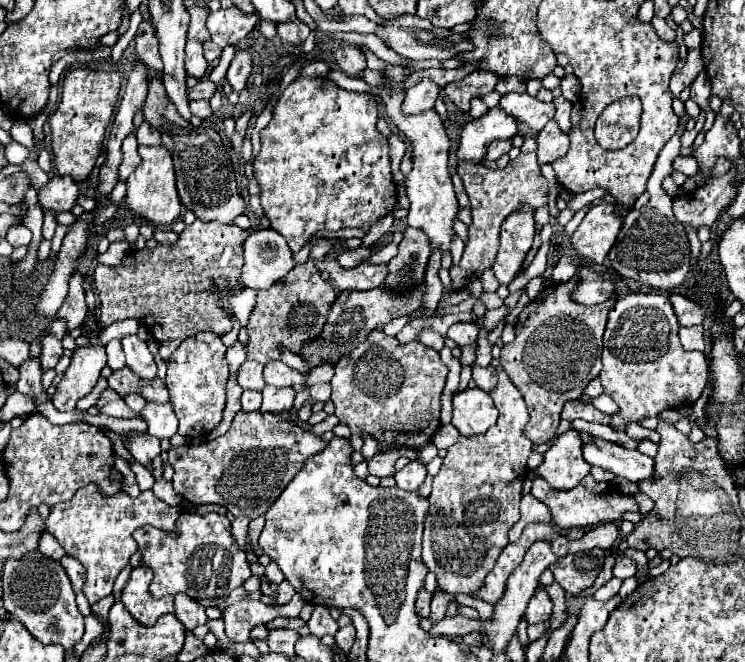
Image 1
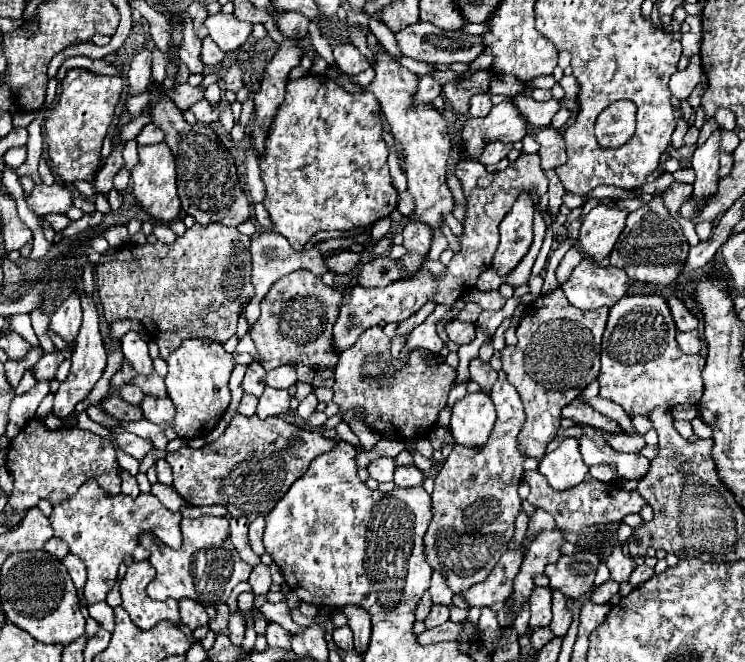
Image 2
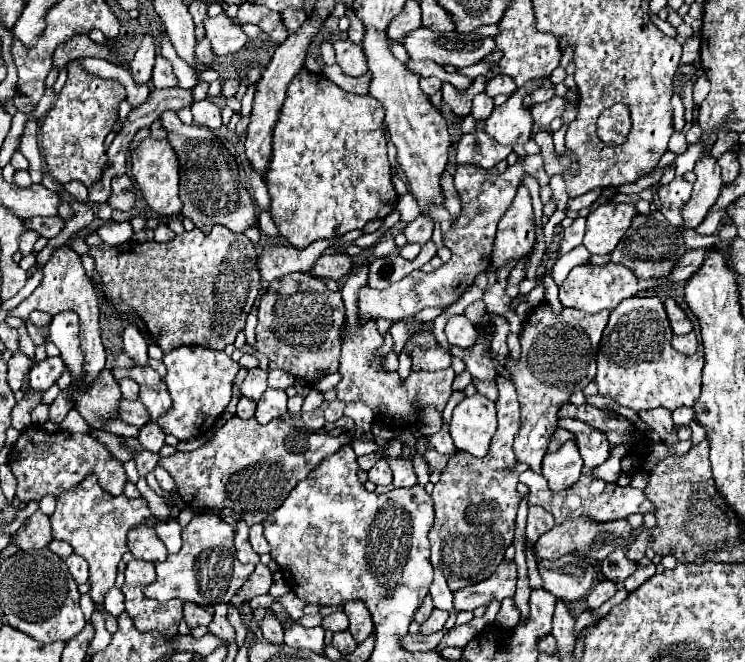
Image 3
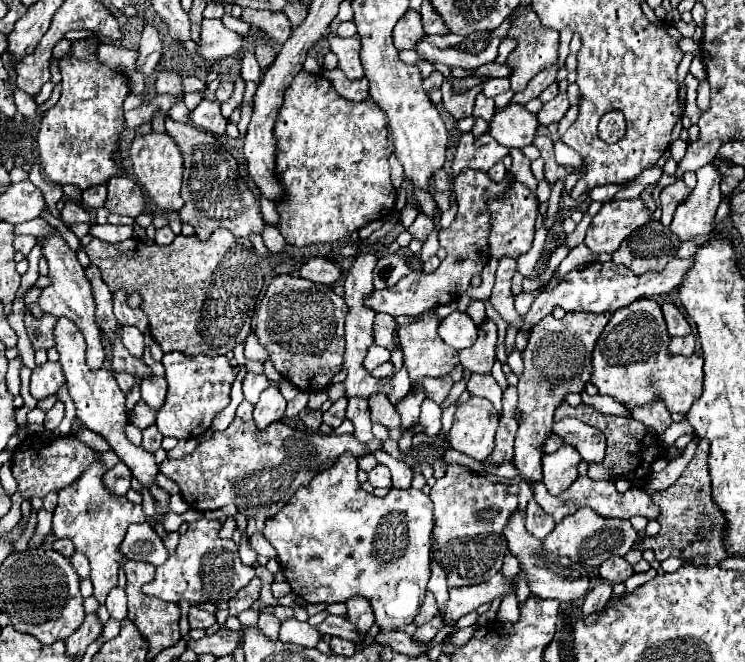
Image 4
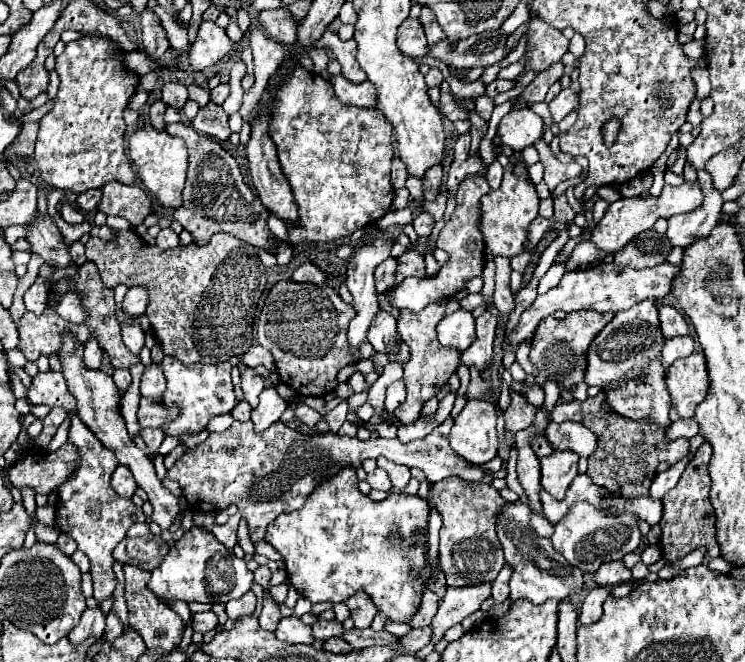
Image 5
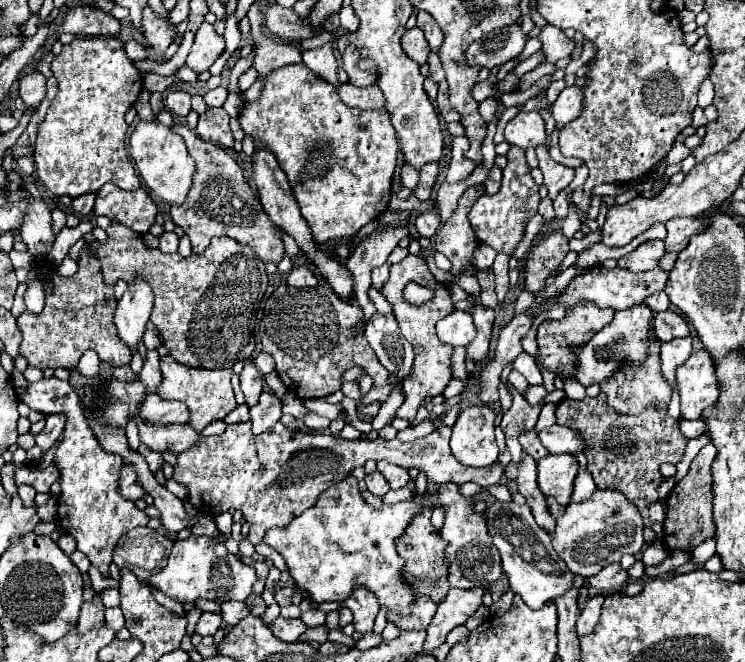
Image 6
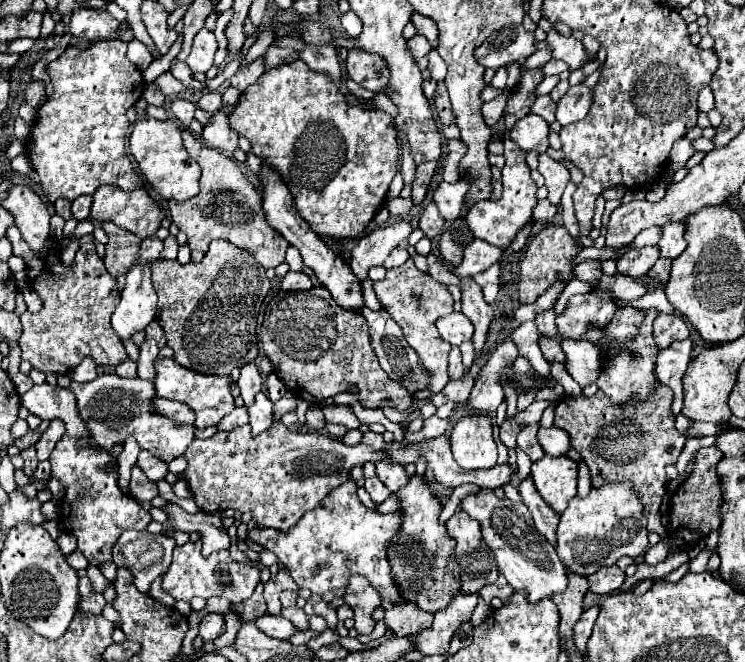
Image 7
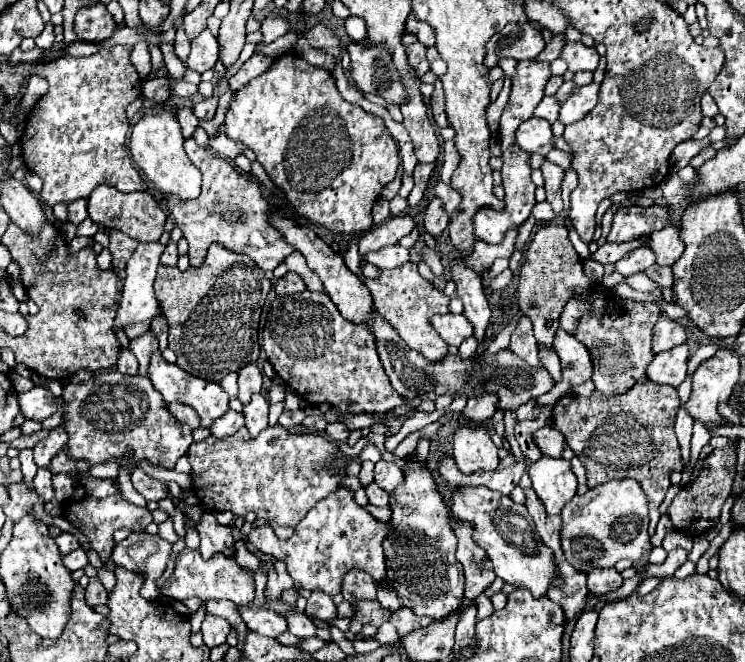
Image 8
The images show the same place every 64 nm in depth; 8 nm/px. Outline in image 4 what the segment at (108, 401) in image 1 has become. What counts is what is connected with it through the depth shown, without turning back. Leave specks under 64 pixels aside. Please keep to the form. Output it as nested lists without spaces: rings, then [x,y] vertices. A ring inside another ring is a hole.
[[[142,400],[128,412],[128,424],[138,426],[140,430],[154,424],[154,420],[156,420],[156,412],[152,408],[148,408],[148,404]]]

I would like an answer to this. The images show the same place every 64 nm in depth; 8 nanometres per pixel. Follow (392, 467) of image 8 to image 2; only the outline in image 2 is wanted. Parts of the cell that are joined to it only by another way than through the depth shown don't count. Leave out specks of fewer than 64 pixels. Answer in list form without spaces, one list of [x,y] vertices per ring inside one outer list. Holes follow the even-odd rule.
[[[340,422],[337,425],[336,432],[339,439],[347,441],[360,449],[360,441],[358,437],[351,431],[350,427],[345,422]],[[398,466],[394,472],[394,484],[398,488],[416,488],[422,486],[424,472],[418,466]]]

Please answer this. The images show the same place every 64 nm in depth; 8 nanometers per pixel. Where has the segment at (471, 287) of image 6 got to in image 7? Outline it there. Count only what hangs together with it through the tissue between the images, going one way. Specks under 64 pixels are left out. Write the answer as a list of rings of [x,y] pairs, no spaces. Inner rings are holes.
[[[428,254],[428,272],[430,272],[430,276],[432,276],[434,280],[438,280],[438,282],[442,282],[442,284],[446,284],[446,286],[448,286],[448,284],[460,286],[460,282],[462,282],[454,272],[446,270],[446,266],[442,266],[434,254]]]

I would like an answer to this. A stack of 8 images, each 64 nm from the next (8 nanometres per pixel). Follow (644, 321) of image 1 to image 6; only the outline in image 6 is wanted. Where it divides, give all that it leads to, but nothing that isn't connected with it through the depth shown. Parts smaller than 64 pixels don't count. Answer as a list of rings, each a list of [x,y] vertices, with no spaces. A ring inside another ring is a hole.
[[[636,304],[634,308],[616,312],[614,320],[606,324],[600,332],[596,332],[594,338],[584,348],[578,350],[580,362],[576,368],[576,380],[584,386],[602,384],[602,380],[610,380],[610,376],[618,372],[622,364],[630,364],[630,366],[644,364],[648,356],[648,346],[652,342],[658,342],[652,330],[652,320],[654,320],[654,312],[646,304]],[[706,350],[693,353],[676,372],[676,390],[680,394],[682,418],[698,420],[702,410],[716,402],[718,382],[714,376],[714,364]]]

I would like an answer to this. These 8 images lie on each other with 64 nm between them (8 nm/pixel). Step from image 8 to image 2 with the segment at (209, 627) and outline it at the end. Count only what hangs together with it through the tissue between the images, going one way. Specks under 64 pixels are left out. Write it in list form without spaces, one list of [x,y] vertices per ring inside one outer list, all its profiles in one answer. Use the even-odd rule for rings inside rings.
[[[180,600],[180,622],[190,630],[208,624],[208,614],[202,604],[194,604],[194,600]]]

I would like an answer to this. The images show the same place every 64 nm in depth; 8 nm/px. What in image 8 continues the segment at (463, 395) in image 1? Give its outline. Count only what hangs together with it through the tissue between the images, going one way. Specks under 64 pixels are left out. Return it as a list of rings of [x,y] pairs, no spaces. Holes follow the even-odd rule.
[[[464,424],[456,430],[452,452],[456,466],[470,474],[474,470],[494,470],[498,466],[498,448],[484,424]]]

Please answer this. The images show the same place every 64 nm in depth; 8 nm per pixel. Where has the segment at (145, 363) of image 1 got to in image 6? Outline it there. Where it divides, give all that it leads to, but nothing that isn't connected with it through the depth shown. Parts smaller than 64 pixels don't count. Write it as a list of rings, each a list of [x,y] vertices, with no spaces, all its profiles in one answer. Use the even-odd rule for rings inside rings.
[[[144,280],[130,282],[124,296],[118,300],[114,324],[118,328],[118,336],[126,342],[130,350],[136,350],[138,344],[142,342],[142,334],[150,318],[152,304],[154,294]]]

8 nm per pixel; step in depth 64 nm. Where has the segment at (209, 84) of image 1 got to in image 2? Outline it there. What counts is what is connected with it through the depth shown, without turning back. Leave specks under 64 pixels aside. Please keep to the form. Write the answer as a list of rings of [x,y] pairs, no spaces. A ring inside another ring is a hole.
[[[178,84],[172,92],[166,92],[166,94],[174,100],[174,104],[176,104],[180,110],[188,110],[192,104],[196,104],[198,100],[204,98],[204,92],[206,92],[204,86]]]

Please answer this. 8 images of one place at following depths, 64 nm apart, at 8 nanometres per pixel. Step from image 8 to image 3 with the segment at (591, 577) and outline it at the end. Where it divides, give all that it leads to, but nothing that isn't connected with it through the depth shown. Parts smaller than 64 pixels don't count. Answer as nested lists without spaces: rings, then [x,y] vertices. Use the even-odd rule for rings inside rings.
[[[616,548],[604,562],[602,562],[602,572],[608,580],[612,582],[624,582],[628,576],[634,574],[634,570],[638,568],[636,562],[626,558],[624,548]]]

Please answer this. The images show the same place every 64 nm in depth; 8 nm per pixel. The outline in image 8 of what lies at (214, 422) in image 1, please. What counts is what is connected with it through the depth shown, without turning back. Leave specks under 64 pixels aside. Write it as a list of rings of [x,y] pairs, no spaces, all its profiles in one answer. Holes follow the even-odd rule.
[[[154,352],[150,358],[150,376],[148,376],[154,384],[154,388],[162,394],[162,398],[166,402],[180,402],[180,404],[188,404],[196,410],[196,414],[200,416],[200,426],[210,428],[210,424],[214,424],[214,420],[218,420],[220,416],[224,416],[230,406],[230,396],[224,392],[224,388],[218,382],[210,382],[210,380],[202,380],[198,376],[188,374],[186,370],[182,370],[178,364],[170,364],[166,362],[160,352]]]

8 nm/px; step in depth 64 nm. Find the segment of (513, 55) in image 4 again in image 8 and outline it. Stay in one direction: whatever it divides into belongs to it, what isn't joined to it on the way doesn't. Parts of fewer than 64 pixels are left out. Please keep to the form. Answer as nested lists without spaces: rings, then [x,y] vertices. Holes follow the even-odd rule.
[[[564,40],[560,58],[568,62],[572,72],[578,72],[578,70],[594,72],[598,66],[598,60],[600,60],[596,48],[588,48],[582,42],[570,42],[570,40]]]

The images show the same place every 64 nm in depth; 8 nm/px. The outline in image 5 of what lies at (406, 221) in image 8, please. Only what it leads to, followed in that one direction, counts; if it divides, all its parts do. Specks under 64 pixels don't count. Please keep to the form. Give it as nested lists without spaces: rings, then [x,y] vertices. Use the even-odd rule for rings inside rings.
[[[376,236],[372,242],[368,242],[362,248],[358,248],[352,254],[350,262],[348,262],[348,272],[346,272],[346,276],[348,276],[348,290],[352,294],[352,306],[356,310],[356,316],[348,324],[348,344],[350,344],[354,354],[358,354],[360,344],[366,340],[366,332],[370,328],[370,320],[374,320],[374,316],[376,316],[376,312],[380,308],[378,306],[378,292],[374,288],[374,268],[382,260],[386,260],[390,256],[390,248],[392,248],[392,240],[388,240],[384,236]]]

